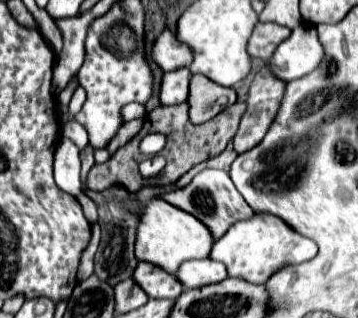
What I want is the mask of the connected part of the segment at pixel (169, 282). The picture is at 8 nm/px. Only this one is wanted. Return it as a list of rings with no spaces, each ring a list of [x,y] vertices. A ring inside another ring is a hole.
[[[138,263],[134,269],[132,279],[146,291],[150,299],[170,299],[174,301],[182,293],[180,281],[176,281],[174,275],[166,273],[164,269],[150,265],[150,263]]]

